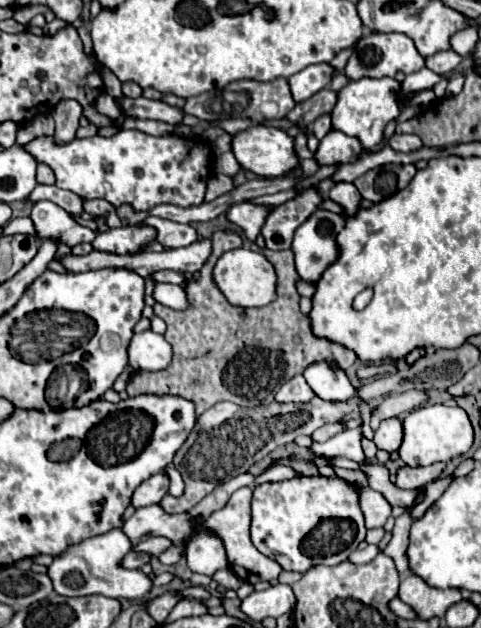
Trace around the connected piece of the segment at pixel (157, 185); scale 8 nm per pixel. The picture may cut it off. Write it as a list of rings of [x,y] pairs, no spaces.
[[[122,130],[112,138],[92,136],[72,140],[70,144],[54,144],[52,138],[36,138],[26,150],[48,164],[56,174],[56,186],[76,192],[80,198],[104,198],[114,206],[124,202],[136,210],[150,210],[156,204],[176,204],[182,208],[204,202],[206,182],[212,176],[212,154],[200,138],[150,136],[140,130]]]

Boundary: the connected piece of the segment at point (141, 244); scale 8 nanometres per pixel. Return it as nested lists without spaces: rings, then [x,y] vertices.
[[[122,224],[120,228],[110,228],[98,234],[92,246],[94,250],[100,252],[132,256],[132,254],[140,254],[154,240],[156,240],[156,228],[146,224]]]

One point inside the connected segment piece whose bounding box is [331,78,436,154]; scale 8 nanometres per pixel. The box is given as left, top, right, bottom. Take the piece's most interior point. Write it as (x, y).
(364, 107)

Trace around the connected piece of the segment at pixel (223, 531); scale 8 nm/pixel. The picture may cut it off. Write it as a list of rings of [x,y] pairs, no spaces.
[[[240,488],[232,494],[232,498],[228,500],[228,504],[218,510],[218,512],[212,512],[208,518],[204,520],[196,520],[194,524],[194,532],[198,530],[208,530],[210,534],[214,534],[216,538],[220,538],[224,542],[224,550],[226,550],[226,560],[228,560],[228,566],[244,580],[244,582],[250,582],[254,584],[256,580],[264,580],[264,582],[270,582],[274,578],[278,578],[278,574],[282,572],[282,568],[270,560],[268,556],[262,556],[252,540],[250,540],[250,498],[252,498],[252,488]]]

